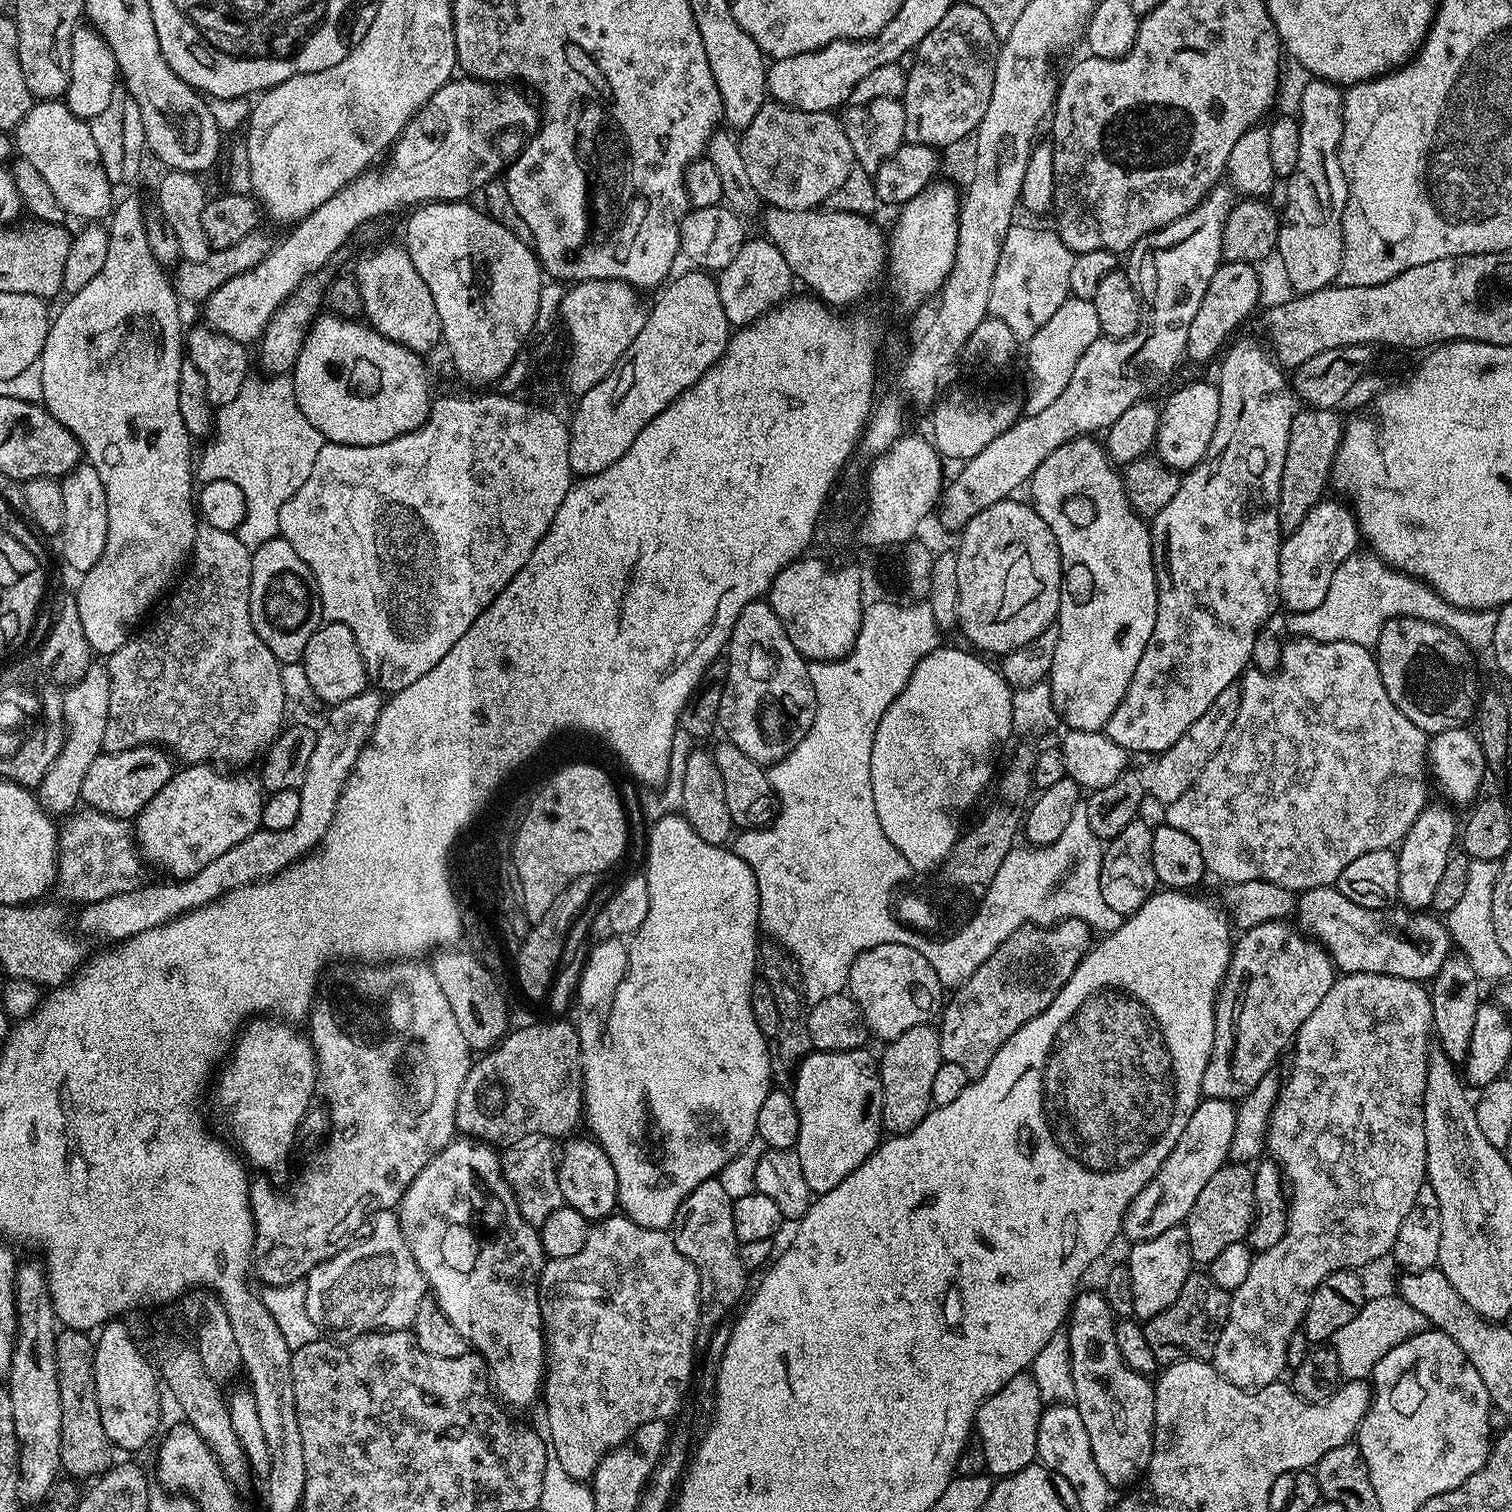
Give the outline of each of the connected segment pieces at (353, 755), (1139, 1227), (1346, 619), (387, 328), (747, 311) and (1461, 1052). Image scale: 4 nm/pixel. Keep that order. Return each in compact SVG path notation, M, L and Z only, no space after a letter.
M369 690L354 694L354 698L346 698L346 702L338 702L327 709L328 717L316 732L314 754L310 754L310 766L306 766L304 785L298 790L302 806L298 810L298 819L294 821L294 826L290 826L290 830L261 828L259 832L242 838L238 846L230 846L226 854L214 858L210 866L198 870L198 874L190 878L169 879L168 884L145 882L138 890L102 898L102 902L97 904L85 904L79 909L79 931L85 937L98 936L112 940L108 942L123 942L134 934L142 934L142 930L154 930L154 926L162 926L182 914L193 912L195 908L206 906L230 890L277 876L283 868L304 859L326 834L336 813L338 798L348 784L348 775L352 773L358 754L371 741L372 730L384 708L384 701L385 697L379 691Z
M1201 1099L1194 1114L1190 1114L1190 1122L1186 1122L1186 1130L1182 1130L1182 1138L1178 1138L1178 1146L1174 1146L1174 1150L1170 1150L1170 1158L1166 1158L1166 1162L1162 1162L1158 1174L1154 1174L1154 1178L1150 1178L1150 1182L1146 1182L1146 1186L1142 1186L1142 1190L1134 1198L1134 1202L1130 1202L1124 1215L1122 1229L1123 1235L1129 1236L1129 1241L1158 1238L1158 1234L1163 1234L1165 1230L1171 1228L1181 1227L1187 1221L1190 1206L1194 1206L1198 1193L1205 1188L1206 1182L1210 1182L1212 1175L1218 1174L1218 1170L1223 1164L1229 1163L1230 1146L1234 1142L1236 1110L1237 1105L1231 1100Z
M1371 551L1362 552L1353 552L1346 562L1342 562L1342 566L1338 566L1338 570L1334 570L1334 578L1330 582L1330 590L1326 590L1326 598L1322 598L1322 606L1287 617L1293 637L1318 642L1354 642L1371 649L1378 642L1388 620L1409 616L1450 630L1473 650L1491 649L1494 626L1498 626L1495 611L1454 606L1423 579L1393 568Z
M388 244L362 257L360 265L354 269L356 285L358 290L362 290L364 316L378 334L406 346L411 352L427 354L442 340L438 306L434 306L430 286L426 286L426 282L422 282L422 274L414 270L414 262L410 262L407 248L396 244Z
M745 239L734 262L730 266L719 269L716 285L718 298L722 298L722 306L726 310L726 318L733 329L739 330L746 324L753 324L758 318L767 316L774 308L780 307L793 295L794 277L790 266L786 266L786 258L768 239Z
M1456 952L1448 956L1440 968L1439 974L1433 977L1429 989L1432 1025L1435 1037L1440 1042L1439 1049L1447 1054L1447 1057L1455 1064L1467 1061L1475 1015L1478 1014L1478 1006L1482 1003L1478 986L1480 986L1480 979L1475 974L1468 957L1463 953Z

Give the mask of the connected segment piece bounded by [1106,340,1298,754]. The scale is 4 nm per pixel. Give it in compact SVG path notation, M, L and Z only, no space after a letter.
M1240 340L1227 349L1228 354L1220 364L1220 380L1218 387L1218 426L1214 426L1214 438L1210 438L1210 446L1204 457L1196 463L1195 468L1187 469L1183 473L1178 494L1158 514L1151 517L1152 529L1152 561L1156 567L1156 585L1158 586L1158 614L1154 618L1154 634L1150 634L1150 642L1146 642L1146 650L1142 650L1142 659L1138 661L1138 670L1134 670L1134 678L1130 678L1130 686L1118 702L1118 710L1108 719L1106 735L1118 746L1122 746L1130 754L1136 752L1165 752L1206 710L1210 710L1210 702L1226 690L1226 686L1237 683L1243 677L1246 669L1252 664L1252 651L1255 639L1261 629L1268 623L1272 611L1278 608L1278 562L1280 561L1280 545L1282 533L1278 522L1278 498L1280 497L1280 479L1282 466L1286 462L1286 446L1290 442L1290 422L1298 411L1297 401L1294 399L1294 388L1286 377L1285 369L1276 363L1271 351L1267 347L1260 348L1256 340Z

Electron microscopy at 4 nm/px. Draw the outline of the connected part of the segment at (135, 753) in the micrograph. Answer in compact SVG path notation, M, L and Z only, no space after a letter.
M143 744L121 752L102 751L94 758L82 781L80 799L85 805L102 814L116 816L120 820L131 821L166 786L172 777L174 764L169 753L155 744Z

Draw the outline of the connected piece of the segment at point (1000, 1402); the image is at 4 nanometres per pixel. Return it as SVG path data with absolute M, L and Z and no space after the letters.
M1027 1371L1017 1374L990 1398L976 1412L975 1435L984 1452L985 1469L993 1477L1009 1476L1018 1470L1028 1468L1036 1460L1038 1446L1038 1422L1046 1402L1038 1390L1038 1382Z

